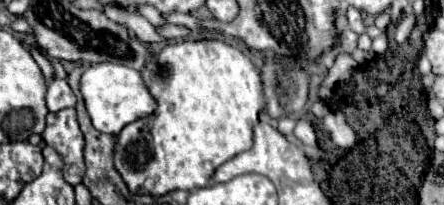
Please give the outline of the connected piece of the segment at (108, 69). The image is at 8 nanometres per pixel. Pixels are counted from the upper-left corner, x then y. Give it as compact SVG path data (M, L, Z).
M117 63L91 65L81 77L81 95L85 99L93 127L109 135L117 135L125 125L151 115L157 107L155 99L151 97L149 89L141 79L141 73L127 65L117 65Z

